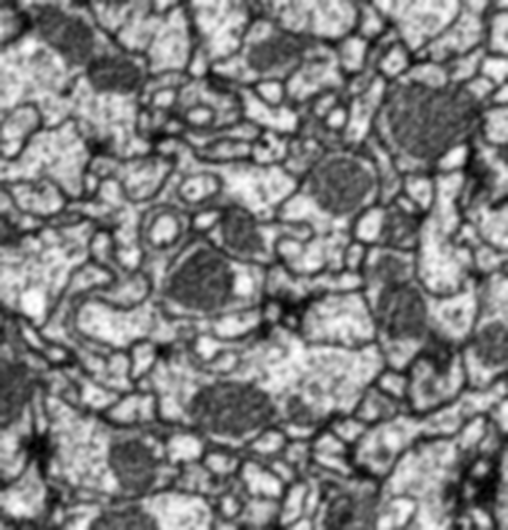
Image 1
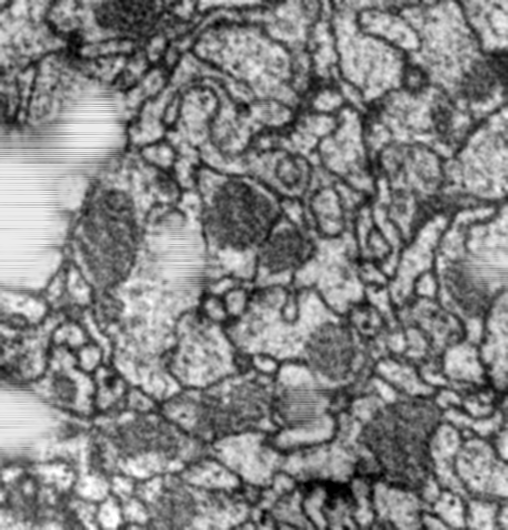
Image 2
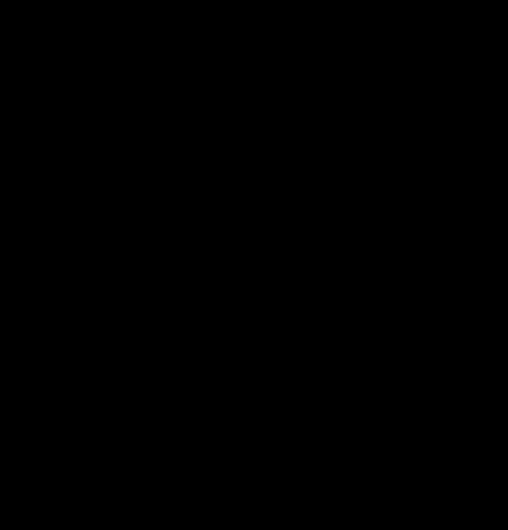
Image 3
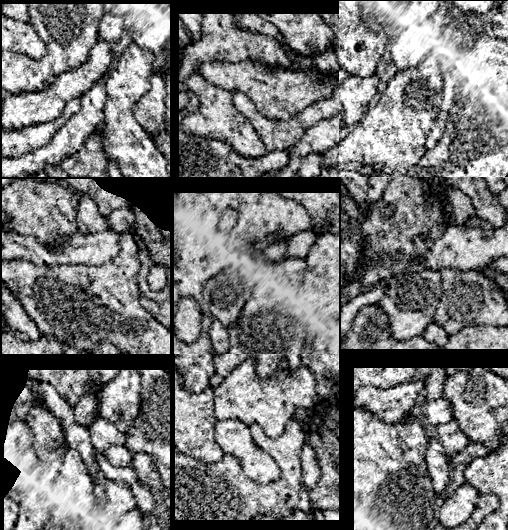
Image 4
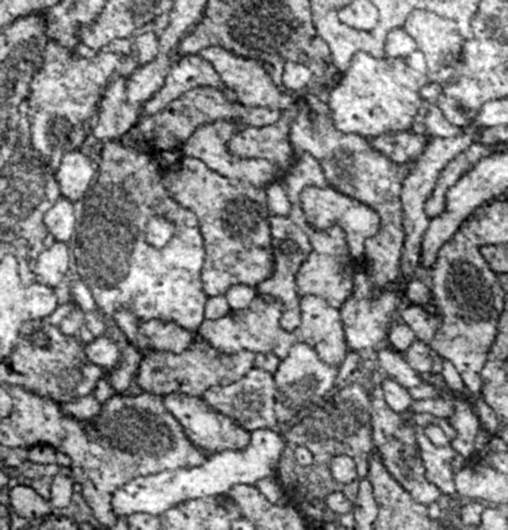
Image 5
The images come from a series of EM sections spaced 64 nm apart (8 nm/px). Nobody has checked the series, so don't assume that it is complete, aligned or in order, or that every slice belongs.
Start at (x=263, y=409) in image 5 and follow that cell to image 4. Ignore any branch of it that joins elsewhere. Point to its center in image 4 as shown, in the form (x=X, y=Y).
(x=467, y=296)

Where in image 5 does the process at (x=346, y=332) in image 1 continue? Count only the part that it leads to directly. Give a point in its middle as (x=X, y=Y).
(x=194, y=372)

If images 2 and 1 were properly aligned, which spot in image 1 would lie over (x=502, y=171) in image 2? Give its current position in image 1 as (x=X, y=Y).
(x=160, y=17)

